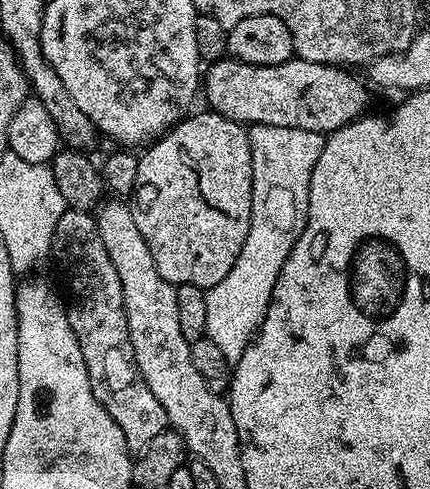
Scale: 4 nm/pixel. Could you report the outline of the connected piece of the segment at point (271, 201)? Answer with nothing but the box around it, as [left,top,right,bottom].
[205,124,326,361]

